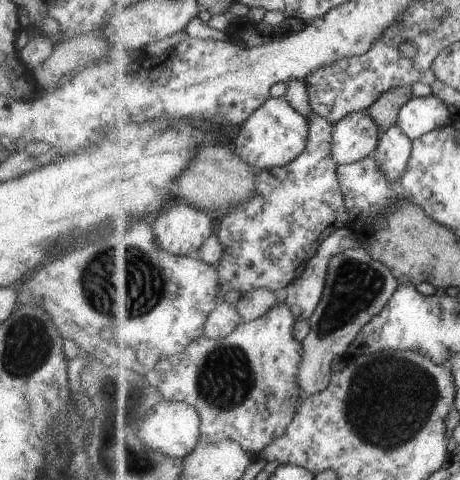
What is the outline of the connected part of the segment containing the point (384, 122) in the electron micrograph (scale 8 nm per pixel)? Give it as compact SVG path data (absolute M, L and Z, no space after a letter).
M402 86L384 92L381 98L367 112L376 120L382 131L397 125L398 112L413 98L413 88Z

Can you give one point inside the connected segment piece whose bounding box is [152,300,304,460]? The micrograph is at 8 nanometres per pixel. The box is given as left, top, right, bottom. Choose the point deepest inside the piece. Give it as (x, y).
(245, 385)

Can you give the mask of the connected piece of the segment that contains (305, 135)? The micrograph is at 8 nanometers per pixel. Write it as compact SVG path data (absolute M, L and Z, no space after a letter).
M273 97L258 108L241 126L233 151L258 171L283 168L308 147L310 122L285 97Z

